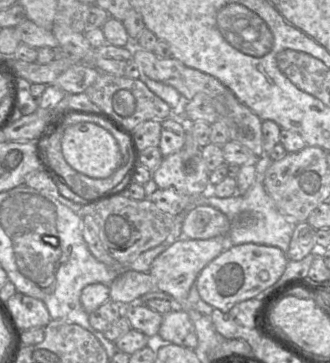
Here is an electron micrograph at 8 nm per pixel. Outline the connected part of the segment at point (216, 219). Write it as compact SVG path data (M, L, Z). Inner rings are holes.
M209 205L190 210L182 225L182 238L206 240L227 236L230 222L225 214Z

